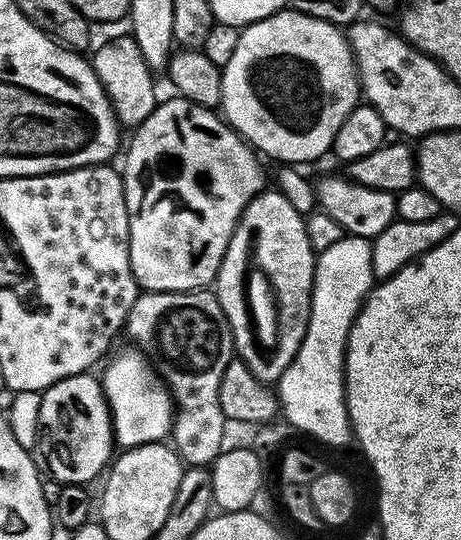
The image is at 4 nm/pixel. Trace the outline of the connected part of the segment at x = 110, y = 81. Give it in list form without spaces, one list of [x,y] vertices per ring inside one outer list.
[[[131,36],[113,38],[105,42],[91,54],[93,71],[99,76],[99,84],[103,84],[105,95],[117,114],[117,121],[122,127],[136,128],[156,108],[159,95],[153,91],[154,71],[149,69],[147,60],[143,60],[143,52],[139,52],[139,44]]]

